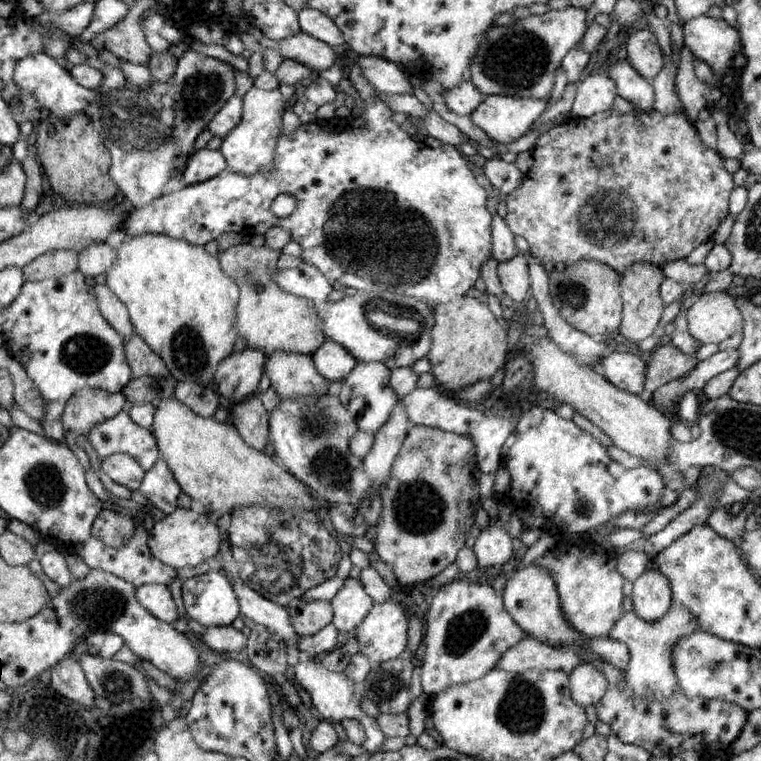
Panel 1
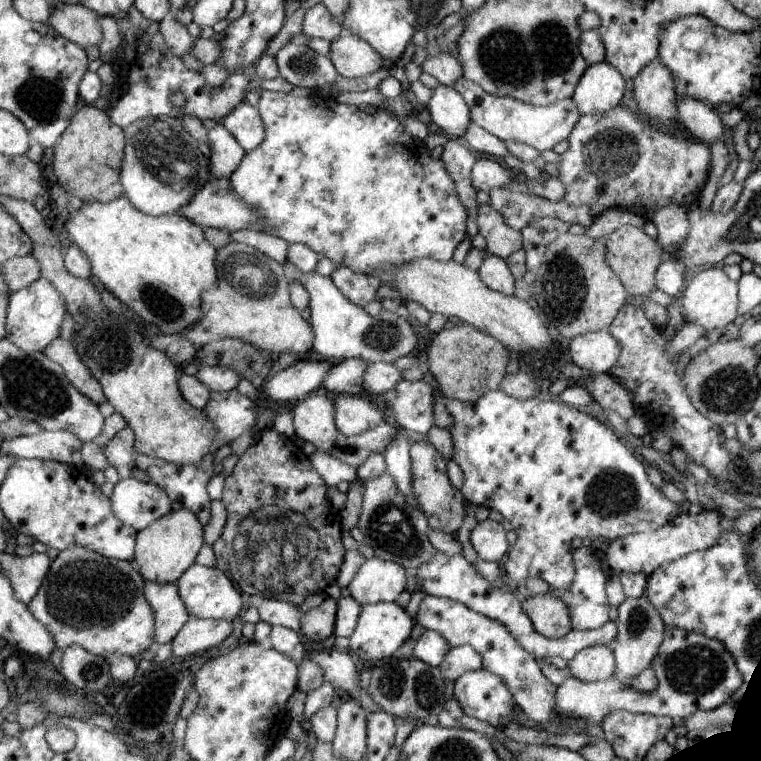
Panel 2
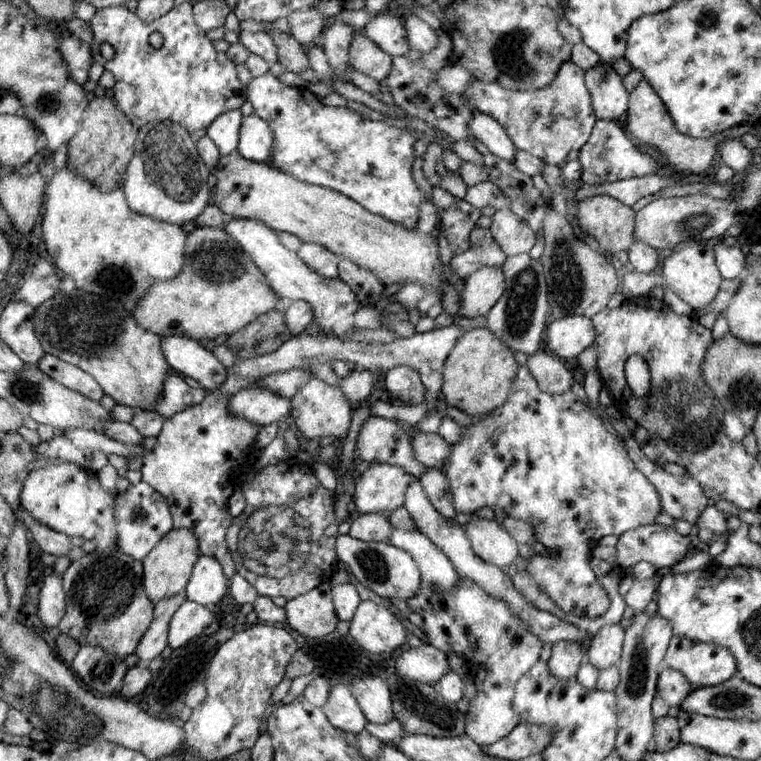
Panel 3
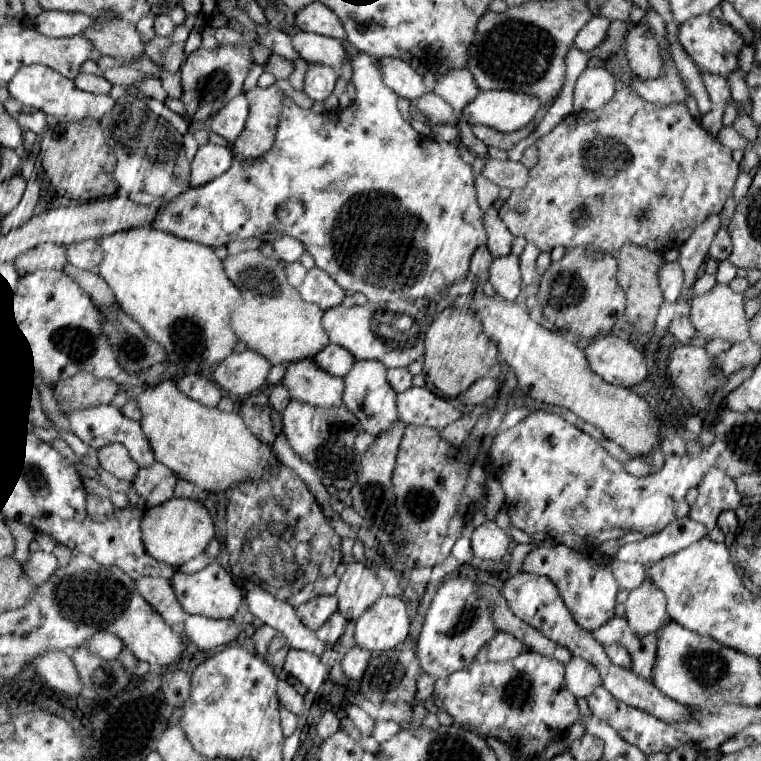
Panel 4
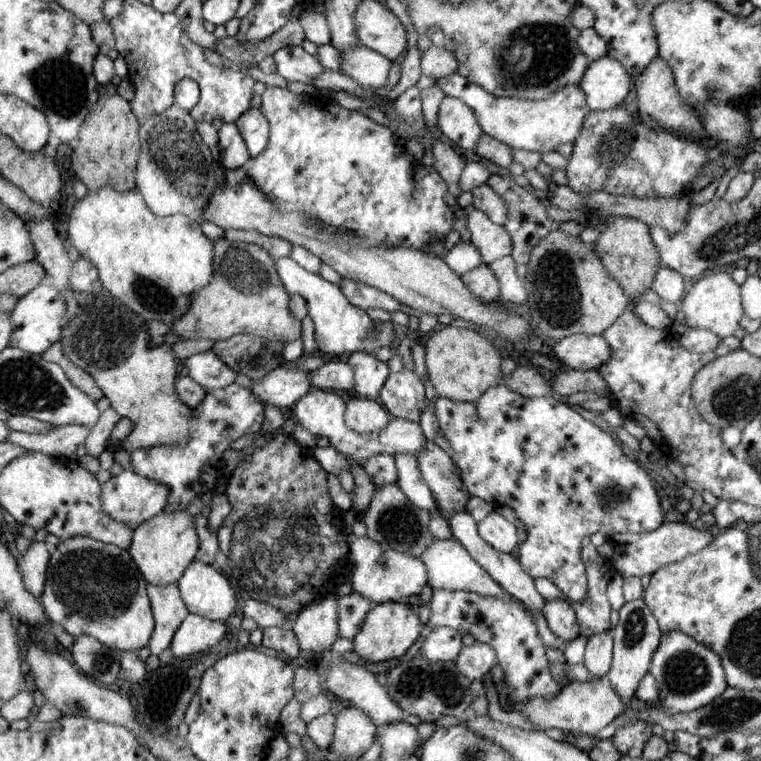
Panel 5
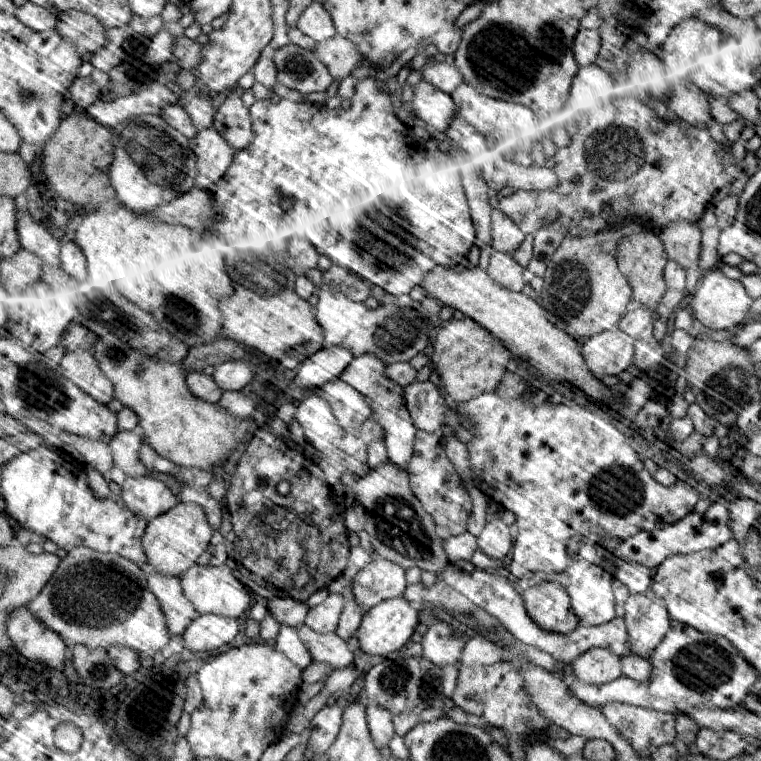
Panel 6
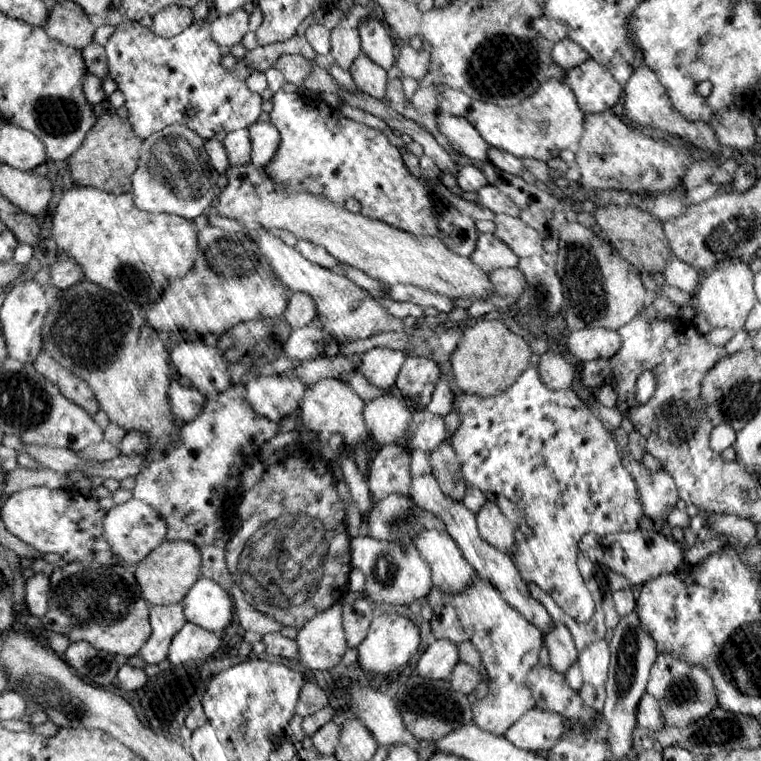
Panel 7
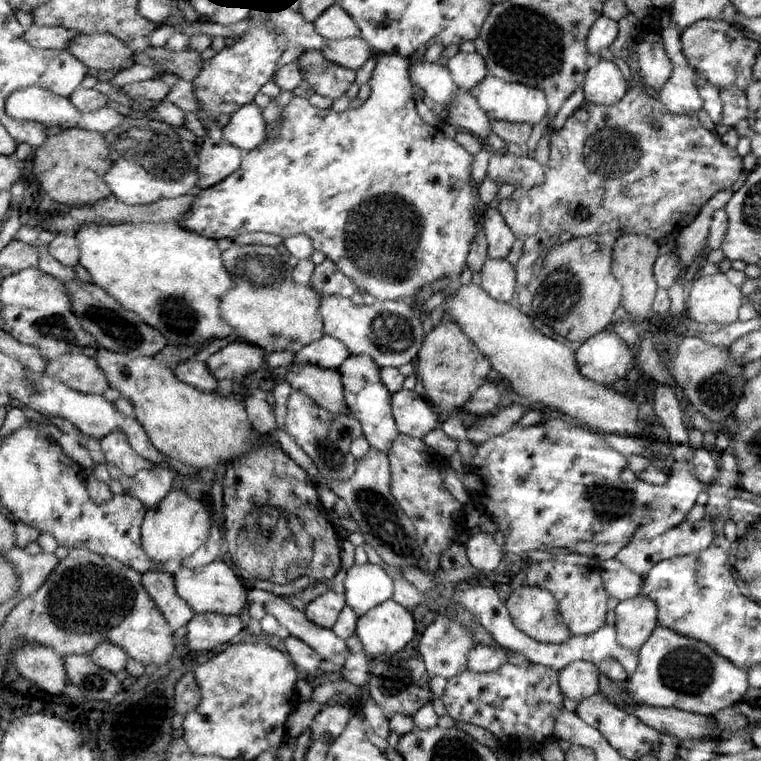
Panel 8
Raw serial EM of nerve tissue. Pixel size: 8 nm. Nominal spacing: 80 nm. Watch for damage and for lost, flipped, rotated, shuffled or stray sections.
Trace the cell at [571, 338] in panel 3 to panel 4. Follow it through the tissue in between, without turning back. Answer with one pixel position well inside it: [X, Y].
[618, 361]

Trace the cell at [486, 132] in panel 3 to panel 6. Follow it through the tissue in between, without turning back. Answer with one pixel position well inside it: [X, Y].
[434, 107]

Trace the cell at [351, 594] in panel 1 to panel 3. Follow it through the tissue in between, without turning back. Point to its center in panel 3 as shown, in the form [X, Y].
[383, 569]

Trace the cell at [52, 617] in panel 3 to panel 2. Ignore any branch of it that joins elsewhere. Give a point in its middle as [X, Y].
[28, 574]

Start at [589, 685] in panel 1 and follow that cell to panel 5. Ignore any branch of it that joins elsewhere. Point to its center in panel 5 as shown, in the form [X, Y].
[598, 658]

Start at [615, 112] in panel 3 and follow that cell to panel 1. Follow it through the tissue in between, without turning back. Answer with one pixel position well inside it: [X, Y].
[598, 93]

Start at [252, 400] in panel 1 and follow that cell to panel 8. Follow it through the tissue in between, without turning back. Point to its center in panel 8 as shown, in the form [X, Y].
[262, 416]

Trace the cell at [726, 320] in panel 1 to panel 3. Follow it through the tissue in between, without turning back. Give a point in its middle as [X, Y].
[692, 274]

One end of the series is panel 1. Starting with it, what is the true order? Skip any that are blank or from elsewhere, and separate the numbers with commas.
1, 4, 8, 6, 2, 5, 7, 3

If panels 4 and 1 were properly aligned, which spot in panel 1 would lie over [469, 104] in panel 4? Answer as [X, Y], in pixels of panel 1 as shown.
[468, 112]

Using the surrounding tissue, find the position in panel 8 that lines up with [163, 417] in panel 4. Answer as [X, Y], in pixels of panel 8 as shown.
[160, 406]

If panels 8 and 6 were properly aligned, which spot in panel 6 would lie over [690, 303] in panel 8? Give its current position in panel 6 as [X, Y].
[699, 308]

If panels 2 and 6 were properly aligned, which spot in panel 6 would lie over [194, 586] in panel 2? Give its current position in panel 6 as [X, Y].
[200, 584]

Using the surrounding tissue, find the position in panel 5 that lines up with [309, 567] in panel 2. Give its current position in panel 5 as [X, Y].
[309, 568]

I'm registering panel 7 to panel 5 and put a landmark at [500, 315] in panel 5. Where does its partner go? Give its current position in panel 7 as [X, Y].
[533, 309]

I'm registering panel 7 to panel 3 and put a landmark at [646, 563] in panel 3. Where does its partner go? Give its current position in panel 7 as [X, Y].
[627, 571]

